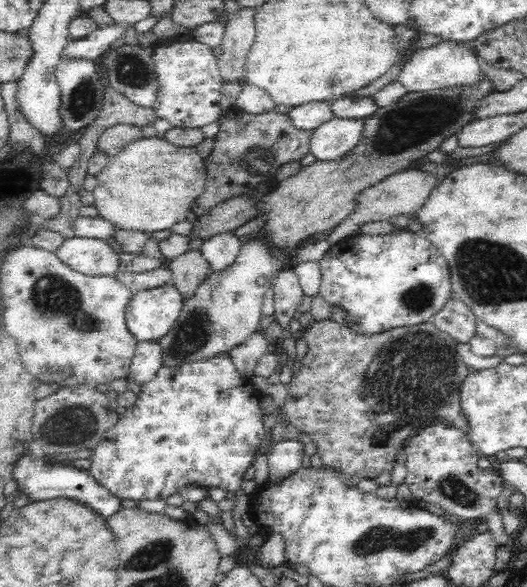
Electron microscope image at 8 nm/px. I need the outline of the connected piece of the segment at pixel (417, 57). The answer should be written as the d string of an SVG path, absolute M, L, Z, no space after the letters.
M443 43L437 47L421 49L413 55L409 63L399 73L399 81L405 87L407 93L417 93L417 91L431 91L431 89L441 89L441 87L453 87L461 83L473 83L479 77L479 65L477 65L477 55L475 49L467 49L459 43Z

